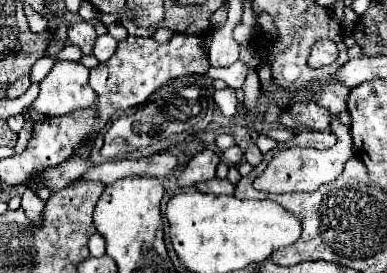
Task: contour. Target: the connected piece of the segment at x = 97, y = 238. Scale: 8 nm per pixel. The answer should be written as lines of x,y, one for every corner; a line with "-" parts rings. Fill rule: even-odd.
101,233
91,235
91,239
89,239
89,251
91,251
91,255
95,255
95,257
105,255
105,239
103,239

